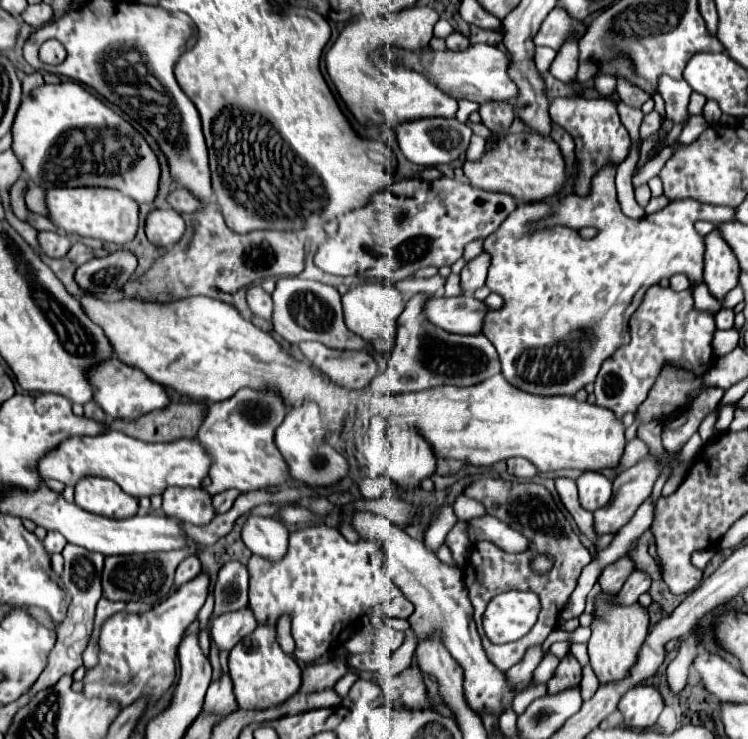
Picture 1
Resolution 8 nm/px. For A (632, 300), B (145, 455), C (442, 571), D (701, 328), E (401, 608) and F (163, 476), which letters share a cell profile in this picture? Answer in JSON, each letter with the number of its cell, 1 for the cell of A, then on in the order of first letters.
{"A":1,"B":2,"C":3,"D":4,"E":5,"F":2}

